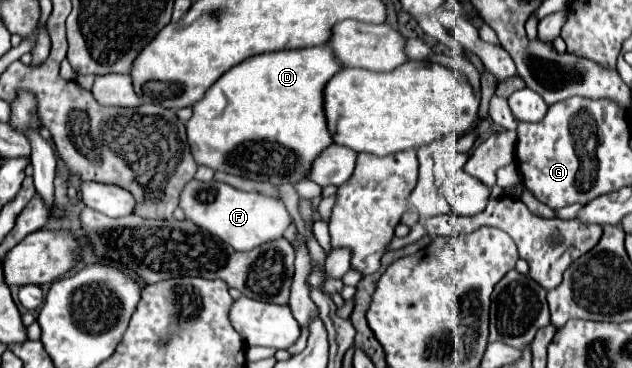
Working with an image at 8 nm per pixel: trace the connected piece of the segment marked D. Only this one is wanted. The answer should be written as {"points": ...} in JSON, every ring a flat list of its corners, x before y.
{"points":[[329,46,285,50,259,54,243,64,231,68,207,94,195,102,193,116,187,126,187,142,197,164,209,166,215,172,227,172,257,182,285,184,305,178,311,162,331,146,331,134,323,114,323,88,325,82,341,68]]}

